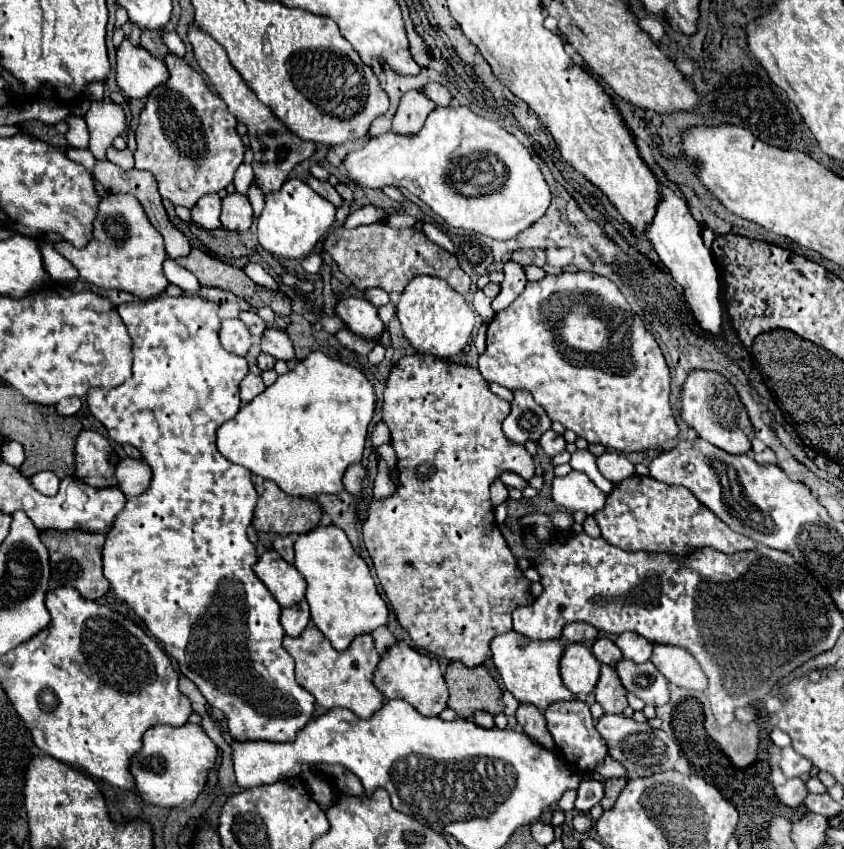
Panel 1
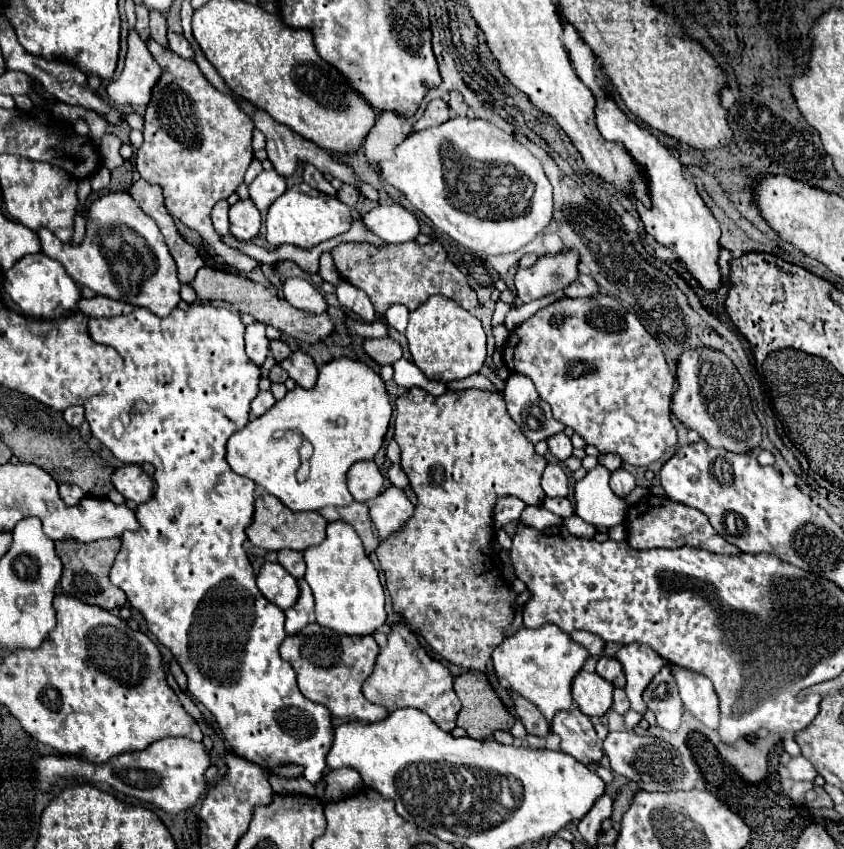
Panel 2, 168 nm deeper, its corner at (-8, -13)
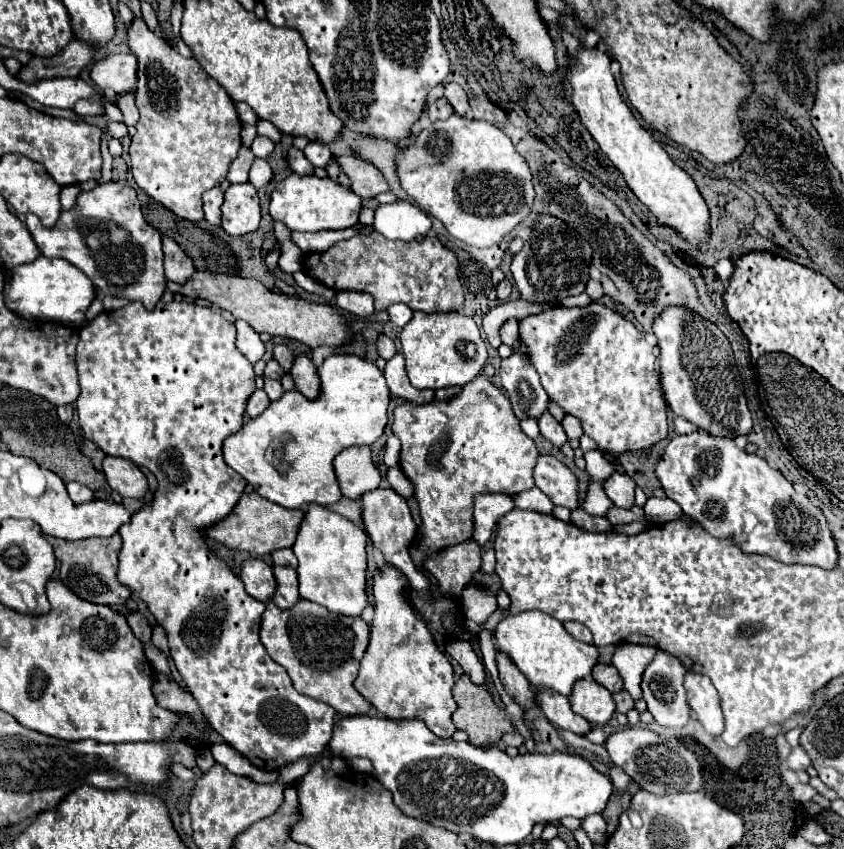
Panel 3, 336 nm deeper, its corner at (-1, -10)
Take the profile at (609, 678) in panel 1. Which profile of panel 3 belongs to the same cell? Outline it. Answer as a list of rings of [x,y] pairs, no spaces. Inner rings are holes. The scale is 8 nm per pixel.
[[[627,690],[613,694],[613,700],[615,700],[615,704],[617,704],[617,712],[627,714],[629,710],[633,710],[633,708],[635,708],[635,700],[629,696],[629,692],[627,692]]]

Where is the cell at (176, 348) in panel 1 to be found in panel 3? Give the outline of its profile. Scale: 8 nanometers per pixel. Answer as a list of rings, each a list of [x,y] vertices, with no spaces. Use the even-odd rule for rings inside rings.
[[[131,302],[125,308],[111,310],[111,312],[101,312],[93,322],[85,322],[81,326],[75,362],[77,362],[77,374],[79,374],[79,386],[81,386],[81,394],[75,402],[75,406],[77,406],[77,412],[79,412],[79,422],[81,422],[81,428],[85,432],[85,438],[95,442],[105,454],[123,456],[123,458],[129,458],[131,462],[135,462],[137,466],[149,468],[159,480],[159,488],[153,494],[151,504],[147,504],[139,512],[135,512],[131,522],[123,524],[121,530],[119,530],[119,534],[123,538],[123,548],[121,548],[121,554],[119,554],[119,572],[117,572],[119,582],[125,584],[127,588],[131,588],[131,592],[135,596],[139,596],[149,606],[155,620],[167,630],[171,658],[173,658],[179,674],[183,676],[185,686],[195,696],[195,700],[201,706],[201,710],[203,710],[205,718],[209,720],[211,728],[215,728],[215,732],[221,734],[237,752],[241,752],[247,760],[251,760],[251,764],[255,764],[257,768],[263,768],[263,770],[279,770],[281,766],[291,764],[299,758],[319,756],[331,740],[335,710],[329,704],[321,702],[321,700],[299,694],[293,688],[291,678],[287,676],[285,668],[279,668],[279,664],[275,664],[267,656],[267,652],[265,652],[265,648],[259,640],[259,626],[261,626],[261,614],[265,610],[265,604],[259,602],[259,600],[253,600],[245,592],[245,586],[243,586],[241,578],[235,576],[223,560],[219,560],[213,552],[209,552],[209,548],[205,544],[205,538],[203,538],[203,530],[207,526],[217,524],[219,520],[223,520],[233,510],[241,492],[247,486],[243,476],[239,476],[239,472],[229,468],[223,460],[223,454],[221,454],[223,440],[227,436],[231,436],[233,432],[241,430],[247,400],[255,392],[253,364],[235,348],[235,324],[227,322],[219,312],[211,310],[209,306],[199,306],[199,304],[191,304],[191,302],[169,302],[169,304],[159,302],[155,306],[155,310],[145,310],[143,304]]]

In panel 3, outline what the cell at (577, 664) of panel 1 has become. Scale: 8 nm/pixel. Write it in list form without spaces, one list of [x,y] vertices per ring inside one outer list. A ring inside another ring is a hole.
[[[593,678],[579,680],[579,684],[573,686],[569,702],[573,712],[589,720],[589,724],[593,726],[607,724],[615,714],[615,702],[611,692],[597,684]]]

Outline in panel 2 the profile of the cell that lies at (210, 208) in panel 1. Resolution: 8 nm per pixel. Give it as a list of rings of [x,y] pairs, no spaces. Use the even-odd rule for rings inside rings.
[[[218,201],[212,209],[212,223],[214,223],[214,229],[220,233],[220,235],[228,235],[228,201]]]

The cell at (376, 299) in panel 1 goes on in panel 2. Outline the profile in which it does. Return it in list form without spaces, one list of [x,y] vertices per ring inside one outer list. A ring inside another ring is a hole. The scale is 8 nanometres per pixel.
[[[394,305],[394,307],[390,307],[386,313],[384,313],[384,319],[386,319],[386,323],[390,325],[390,327],[394,327],[396,331],[400,331],[400,333],[404,333],[404,329],[406,329],[406,325],[408,325],[408,307],[402,307],[402,305]]]

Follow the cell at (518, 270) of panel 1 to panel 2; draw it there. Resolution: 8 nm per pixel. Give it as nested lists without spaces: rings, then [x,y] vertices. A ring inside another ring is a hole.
[[[566,251],[558,255],[540,257],[532,267],[518,269],[514,283],[516,295],[522,303],[540,299],[552,291],[562,291],[578,277],[578,253]]]

